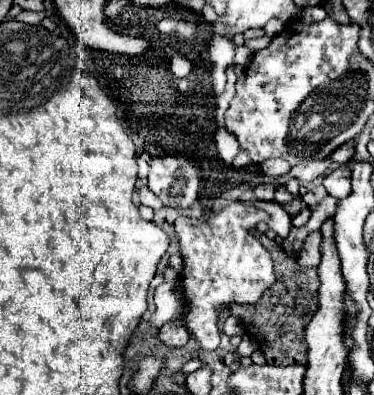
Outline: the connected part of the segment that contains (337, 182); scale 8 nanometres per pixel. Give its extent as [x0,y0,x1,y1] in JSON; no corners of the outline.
[323,168,351,198]

